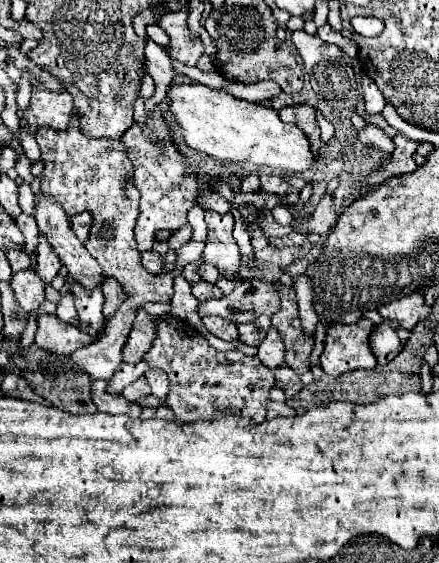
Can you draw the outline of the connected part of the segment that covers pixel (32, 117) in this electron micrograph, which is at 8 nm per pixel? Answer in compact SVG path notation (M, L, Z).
M32 80L32 98L30 98L30 106L24 112L32 136L36 136L38 128L42 126L54 130L66 130L72 110L74 106L68 90L54 92L48 90L40 80Z

